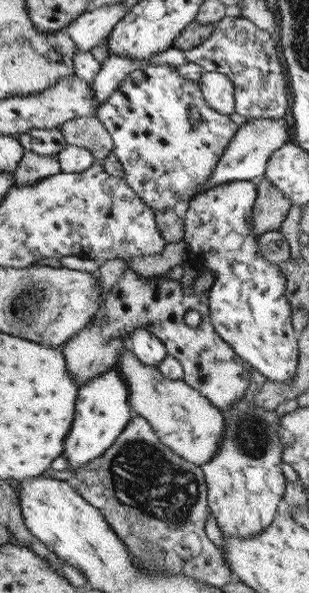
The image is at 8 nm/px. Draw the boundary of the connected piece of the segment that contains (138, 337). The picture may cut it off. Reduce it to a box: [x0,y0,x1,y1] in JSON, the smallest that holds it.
[127,328,167,368]

